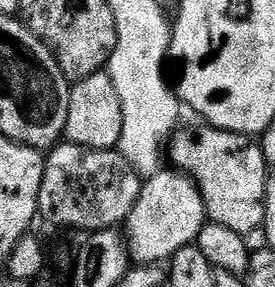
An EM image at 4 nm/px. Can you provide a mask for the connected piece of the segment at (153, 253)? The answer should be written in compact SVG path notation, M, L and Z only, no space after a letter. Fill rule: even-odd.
M161 169L141 185L138 200L128 217L128 257L141 266L167 263L179 250L195 243L205 221L204 201L196 183L175 169Z

